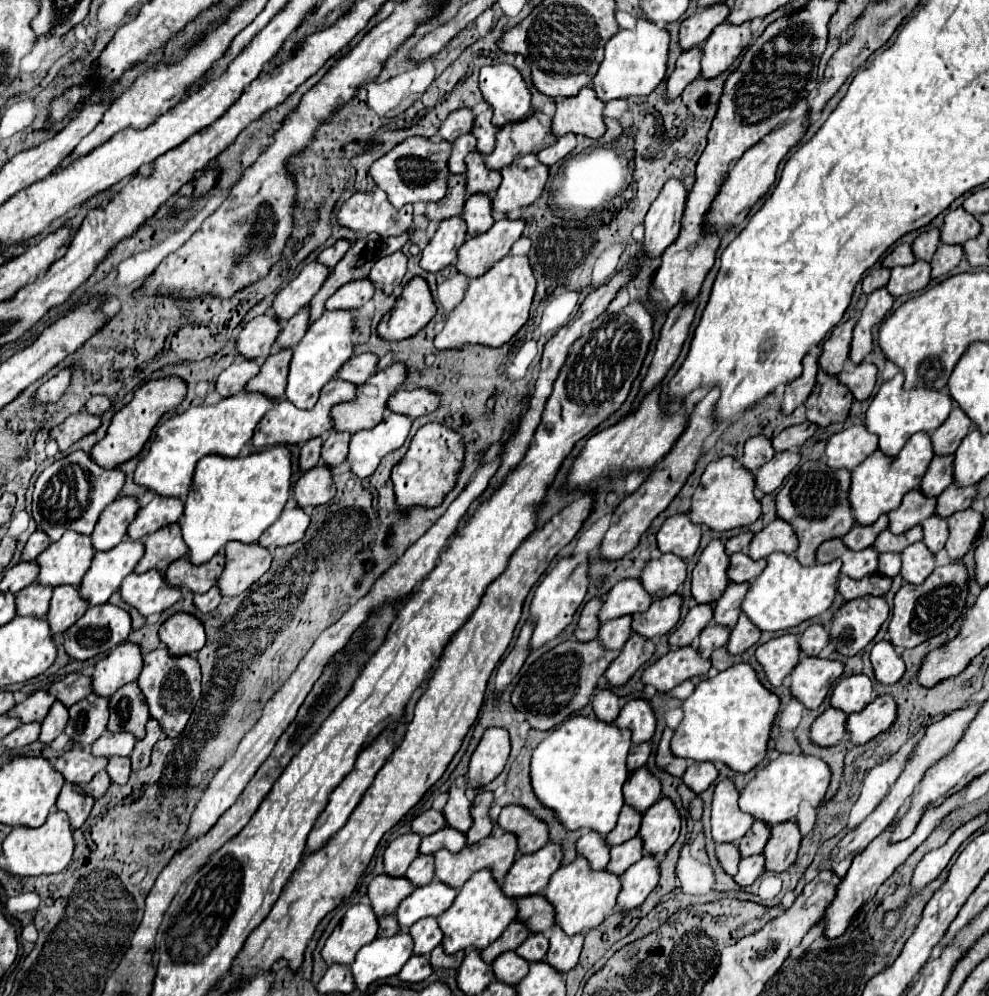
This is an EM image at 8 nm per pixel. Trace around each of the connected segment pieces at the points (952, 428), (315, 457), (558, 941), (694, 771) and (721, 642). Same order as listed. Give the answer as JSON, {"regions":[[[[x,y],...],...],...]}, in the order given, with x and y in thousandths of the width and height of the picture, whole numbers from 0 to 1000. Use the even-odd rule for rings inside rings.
{"regions":[[[[964,410],[960,420],[945,434],[941,434],[941,446],[943,446],[945,458],[966,456],[968,448],[980,436],[980,432],[982,432],[980,420],[976,420],[972,412]]],[[[316,440],[316,442],[312,442],[312,444],[308,444],[304,448],[304,452],[302,452],[302,470],[306,474],[310,474],[310,472],[314,472],[314,470],[319,470],[323,466],[325,444],[327,444],[325,440]]],[[[559,932],[551,964],[555,966],[555,970],[559,974],[563,974],[565,978],[571,978],[571,976],[579,974],[579,970],[583,970],[587,950],[589,950],[589,938],[583,938],[581,942],[571,942],[571,938],[567,938],[567,934]]],[[[697,765],[693,777],[691,777],[691,787],[697,789],[703,797],[709,797],[715,793],[715,789],[725,781],[725,773],[719,765]]],[[[717,627],[717,629],[707,637],[705,653],[707,653],[707,657],[715,659],[715,657],[721,655],[723,651],[733,649],[735,641],[737,641],[737,633],[733,633],[733,629],[721,629],[721,627]]]]}

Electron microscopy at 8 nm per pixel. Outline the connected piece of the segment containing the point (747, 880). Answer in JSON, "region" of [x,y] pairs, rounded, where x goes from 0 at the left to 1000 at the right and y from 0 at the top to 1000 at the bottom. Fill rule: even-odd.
{"region":[[[769,857],[767,859],[761,859],[761,861],[751,861],[747,865],[747,876],[741,880],[741,884],[747,888],[747,890],[759,890],[763,886],[763,882],[767,878],[771,878],[771,863]]]}

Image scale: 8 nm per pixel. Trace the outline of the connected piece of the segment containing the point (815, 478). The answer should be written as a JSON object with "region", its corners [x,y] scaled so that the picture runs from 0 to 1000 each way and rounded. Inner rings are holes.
{"region":[[[832,462],[812,464],[808,466],[790,486],[784,498],[786,520],[798,524],[802,534],[808,540],[808,550],[804,554],[810,568],[824,566],[824,552],[830,544],[840,540],[850,540],[862,530],[862,522],[858,516],[858,472],[838,472]]]}

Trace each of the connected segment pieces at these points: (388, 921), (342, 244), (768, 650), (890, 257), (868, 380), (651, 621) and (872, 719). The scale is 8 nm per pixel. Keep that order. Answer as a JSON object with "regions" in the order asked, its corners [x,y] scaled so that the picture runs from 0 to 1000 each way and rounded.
{"regions":[[[[395,918],[395,920],[389,920],[389,922],[383,924],[383,936],[381,936],[381,940],[389,942],[389,940],[397,940],[397,938],[401,938],[401,924]]],[[[343,241],[341,245],[337,245],[337,247],[333,247],[333,249],[329,249],[323,257],[321,257],[321,263],[323,265],[327,265],[327,267],[331,267],[331,269],[337,269],[345,259],[347,259],[347,255],[353,251],[353,243],[351,241]]],[[[802,637],[782,641],[763,653],[763,661],[771,669],[780,689],[790,689],[792,681],[806,669],[808,659],[810,653],[806,653],[806,641]]],[[[911,245],[907,247],[901,255],[897,255],[891,263],[891,267],[895,269],[905,269],[905,267],[921,267],[925,263],[923,259],[923,253],[921,253],[921,247],[919,245]]],[[[871,363],[858,376],[850,373],[846,378],[846,382],[860,392],[865,402],[877,402],[881,398],[883,388],[885,388],[885,380],[887,380],[887,369],[883,365],[877,365],[877,363]]],[[[687,596],[668,600],[668,602],[660,602],[652,616],[644,616],[644,620],[640,620],[638,633],[656,643],[662,639],[670,639],[678,635],[683,627],[687,624],[687,612],[689,612]]],[[[889,699],[885,701],[871,717],[858,717],[854,725],[854,733],[858,737],[858,747],[860,749],[871,749],[881,745],[885,739],[891,735],[899,733],[899,729],[905,723],[905,705],[899,699]]]]}

